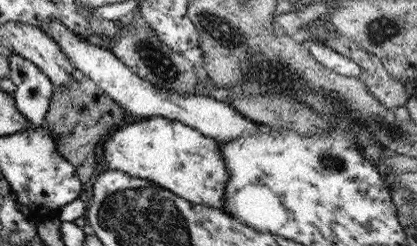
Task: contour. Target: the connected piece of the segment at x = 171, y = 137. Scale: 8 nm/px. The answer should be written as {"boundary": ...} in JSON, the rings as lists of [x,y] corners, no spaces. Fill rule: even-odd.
{"boundary":[[[146,117],[146,120],[128,120],[110,133],[106,141],[104,155],[105,165],[110,170],[118,170],[129,176],[139,177],[155,184],[163,189],[185,198],[190,203],[209,205],[216,209],[224,210],[224,187],[229,180],[229,171],[223,160],[219,143],[210,137],[202,135],[198,130],[184,125],[180,121],[170,120],[166,117]]]}

